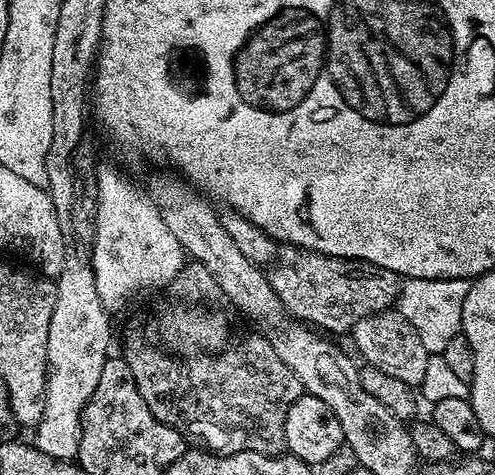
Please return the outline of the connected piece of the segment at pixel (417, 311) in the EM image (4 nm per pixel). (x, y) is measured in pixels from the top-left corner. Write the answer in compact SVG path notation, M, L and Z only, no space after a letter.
M412 277L403 280L396 312L412 323L416 335L420 335L420 343L424 343L424 351L440 355L444 347L448 347L448 342L462 332L464 299L470 287L471 282L464 277Z

